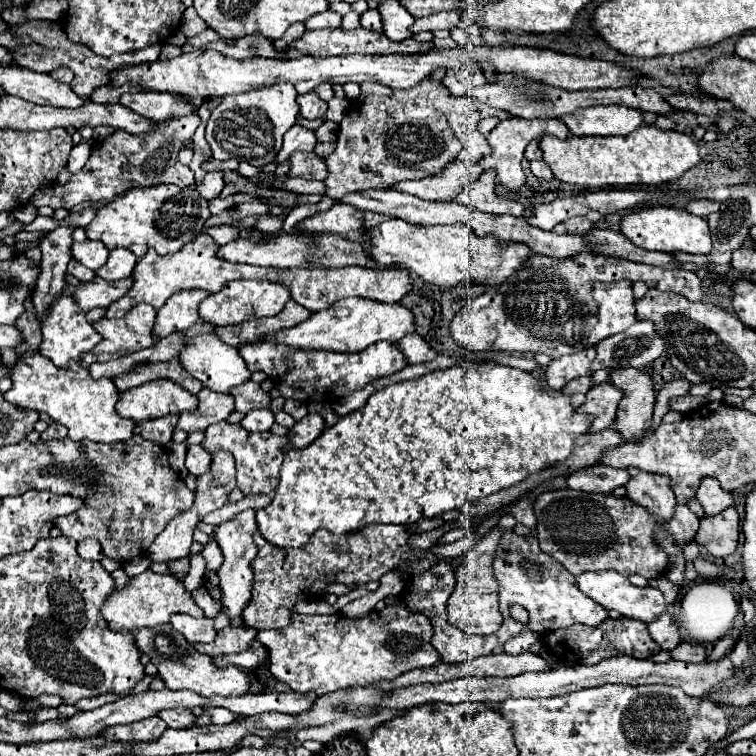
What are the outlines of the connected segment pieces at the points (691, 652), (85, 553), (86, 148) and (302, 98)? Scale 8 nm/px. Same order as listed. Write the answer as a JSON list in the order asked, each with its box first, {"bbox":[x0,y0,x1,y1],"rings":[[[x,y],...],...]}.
[{"bbox":[672,643,706,663],"rings":[[[680,643],[674,651],[672,657],[678,661],[690,661],[690,663],[702,663],[706,659],[706,647],[698,643]]]},{"bbox":[78,539,104,561],"rings":[[[84,539],[84,541],[80,541],[78,543],[78,553],[84,559],[92,559],[92,561],[102,561],[102,557],[104,557],[98,539]]]},{"bbox":[68,141,92,173],"rings":[[[80,141],[74,149],[72,149],[72,153],[70,153],[70,159],[68,159],[68,169],[72,171],[72,173],[78,173],[78,169],[82,169],[82,165],[88,161],[88,157],[90,157],[90,149],[92,149],[92,145],[88,143],[88,141]]]},{"bbox":[296,91,326,119],"rings":[[[310,91],[306,95],[298,95],[296,101],[300,105],[300,115],[304,119],[318,119],[318,117],[324,117],[324,113],[326,113],[326,103],[318,97],[316,91]]]}]

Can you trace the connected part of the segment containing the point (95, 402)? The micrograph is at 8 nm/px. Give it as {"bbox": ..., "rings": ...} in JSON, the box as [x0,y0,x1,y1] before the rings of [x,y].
{"bbox":[4,353,134,443],"rings":[[[32,353],[22,357],[10,373],[12,387],[4,393],[4,399],[20,409],[34,409],[38,413],[50,415],[56,423],[68,429],[68,437],[72,441],[102,441],[102,443],[118,443],[126,441],[132,435],[134,421],[118,417],[114,405],[118,401],[118,389],[114,389],[112,379],[92,379],[88,369],[70,361],[66,367],[52,365],[50,359],[40,353]]]}

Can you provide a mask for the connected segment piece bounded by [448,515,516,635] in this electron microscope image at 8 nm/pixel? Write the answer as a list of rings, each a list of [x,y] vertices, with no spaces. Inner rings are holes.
[[[504,515],[500,523],[484,535],[474,547],[472,553],[466,557],[464,567],[458,567],[456,571],[456,587],[454,593],[448,597],[448,623],[470,633],[470,635],[492,635],[502,625],[502,615],[498,611],[498,583],[492,575],[492,557],[498,547],[498,537],[502,531],[508,531],[516,525],[516,519],[512,515]]]

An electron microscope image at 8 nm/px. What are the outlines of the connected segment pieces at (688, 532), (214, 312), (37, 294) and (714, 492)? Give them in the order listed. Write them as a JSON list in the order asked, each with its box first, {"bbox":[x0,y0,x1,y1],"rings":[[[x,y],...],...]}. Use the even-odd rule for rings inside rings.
[{"bbox":[666,505,698,547],"rings":[[[678,505],[674,519],[666,523],[666,529],[674,535],[678,547],[684,547],[690,539],[694,539],[698,531],[698,517],[686,505]]]},{"bbox":[200,279,290,325],"rings":[[[236,279],[226,283],[222,291],[218,291],[216,295],[210,295],[206,301],[202,301],[200,317],[212,325],[238,325],[242,321],[250,321],[256,317],[274,317],[284,309],[284,305],[290,299],[290,291],[280,283]]]},{"bbox":[34,227,72,319],"rings":[[[60,227],[48,233],[42,243],[42,263],[40,263],[40,277],[36,281],[34,291],[34,307],[38,319],[42,319],[48,311],[52,299],[58,297],[66,279],[66,265],[70,261],[70,245],[72,245],[72,231],[70,227]]]},{"bbox":[698,477,734,515],"rings":[[[706,477],[698,489],[698,501],[700,505],[704,507],[706,515],[718,515],[722,513],[724,509],[732,507],[734,505],[734,499],[728,491],[724,491],[718,481],[714,481],[712,477]]]}]

